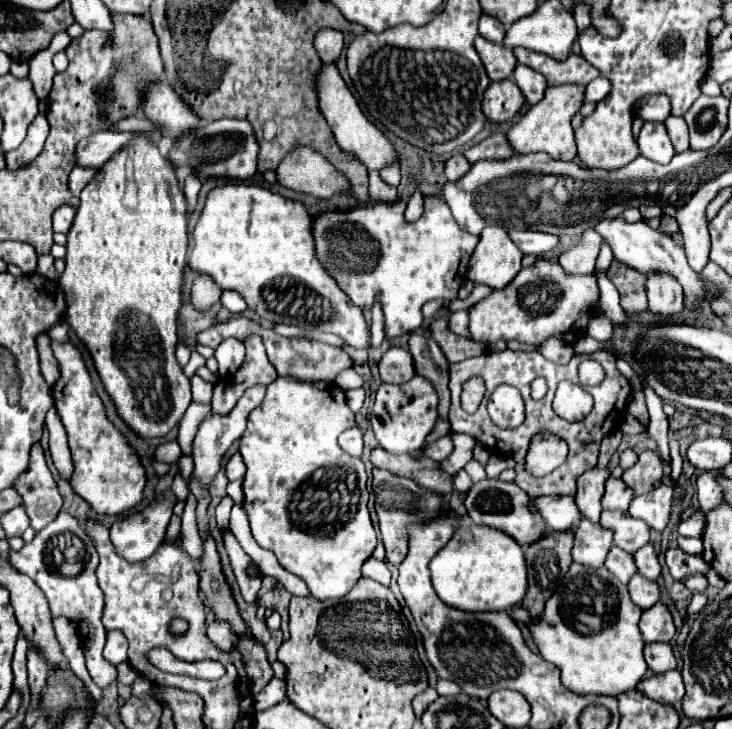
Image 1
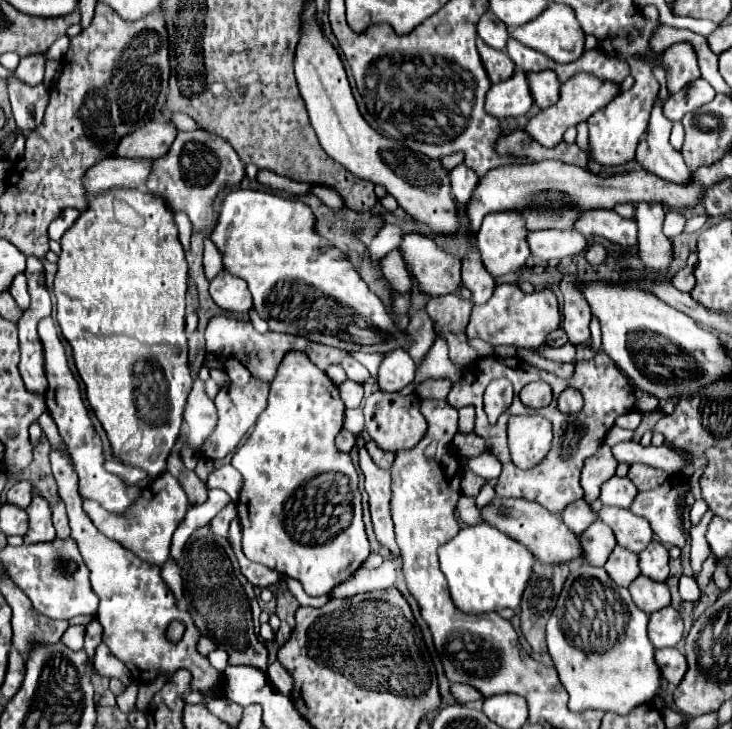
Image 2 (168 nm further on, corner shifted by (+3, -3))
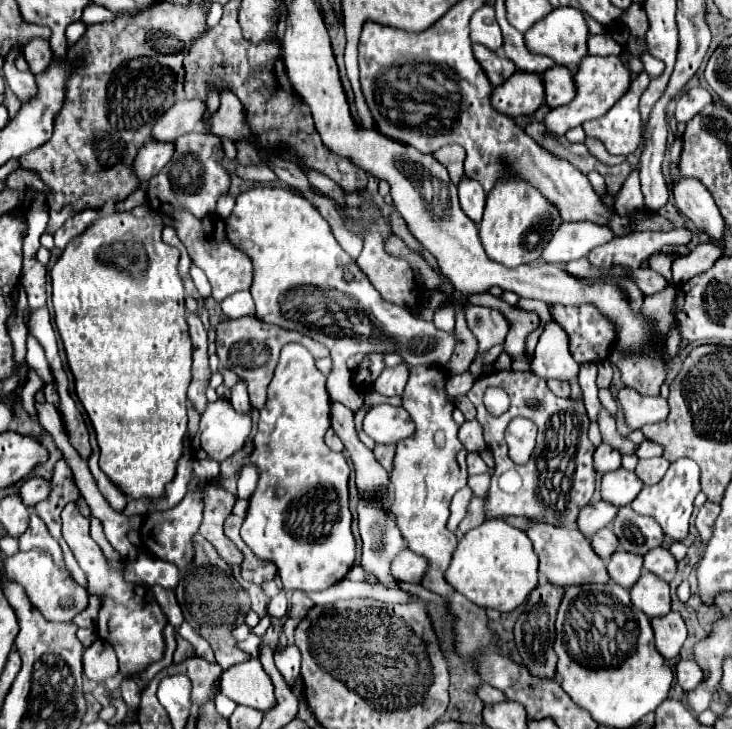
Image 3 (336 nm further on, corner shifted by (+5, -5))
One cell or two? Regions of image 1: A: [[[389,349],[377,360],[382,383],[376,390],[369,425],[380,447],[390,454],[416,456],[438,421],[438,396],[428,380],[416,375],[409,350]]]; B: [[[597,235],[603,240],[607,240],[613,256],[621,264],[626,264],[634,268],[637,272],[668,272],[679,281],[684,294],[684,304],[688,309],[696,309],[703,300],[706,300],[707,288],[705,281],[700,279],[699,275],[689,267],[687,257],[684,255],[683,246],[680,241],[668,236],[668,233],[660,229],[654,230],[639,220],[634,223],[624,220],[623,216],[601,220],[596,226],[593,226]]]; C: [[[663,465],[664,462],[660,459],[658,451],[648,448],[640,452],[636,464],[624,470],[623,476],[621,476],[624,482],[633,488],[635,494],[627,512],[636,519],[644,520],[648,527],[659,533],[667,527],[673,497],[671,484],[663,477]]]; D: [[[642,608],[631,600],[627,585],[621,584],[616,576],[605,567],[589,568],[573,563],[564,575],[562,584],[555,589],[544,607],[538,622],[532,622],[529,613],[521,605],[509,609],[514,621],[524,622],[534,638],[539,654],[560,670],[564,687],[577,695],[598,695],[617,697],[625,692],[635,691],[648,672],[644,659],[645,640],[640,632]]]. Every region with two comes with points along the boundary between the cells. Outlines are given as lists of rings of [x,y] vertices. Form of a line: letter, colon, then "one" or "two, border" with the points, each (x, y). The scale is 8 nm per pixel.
A: two, border (415, 375), (403, 383), (382, 383)
B: one
C: two, border (665, 481), (649, 491), (635, 496)
D: one

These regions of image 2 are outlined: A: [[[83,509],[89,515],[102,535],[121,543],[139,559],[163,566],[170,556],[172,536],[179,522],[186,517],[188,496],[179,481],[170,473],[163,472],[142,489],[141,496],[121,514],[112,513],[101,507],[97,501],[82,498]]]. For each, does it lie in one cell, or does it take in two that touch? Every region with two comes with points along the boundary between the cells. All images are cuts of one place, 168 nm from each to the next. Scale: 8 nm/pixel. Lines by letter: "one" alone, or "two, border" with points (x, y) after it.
A: one

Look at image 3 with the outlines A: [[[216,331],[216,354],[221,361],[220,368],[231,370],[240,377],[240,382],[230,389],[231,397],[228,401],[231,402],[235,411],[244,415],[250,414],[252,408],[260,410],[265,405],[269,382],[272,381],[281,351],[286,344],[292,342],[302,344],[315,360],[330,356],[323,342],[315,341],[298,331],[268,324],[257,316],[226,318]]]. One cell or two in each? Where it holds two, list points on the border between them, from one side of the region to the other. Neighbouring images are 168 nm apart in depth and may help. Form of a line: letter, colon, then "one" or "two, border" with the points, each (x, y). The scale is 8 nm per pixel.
A: two, border (240, 380), (246, 386), (248, 400), (252, 407)

